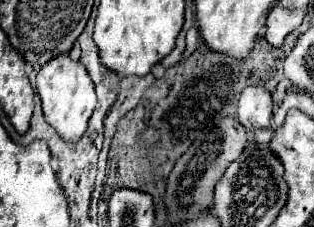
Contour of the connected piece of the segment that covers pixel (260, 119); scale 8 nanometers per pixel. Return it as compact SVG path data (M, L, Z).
M261 87L243 89L237 119L245 129L251 131L267 129L271 125L271 113L273 113L273 101L269 91L263 91Z

